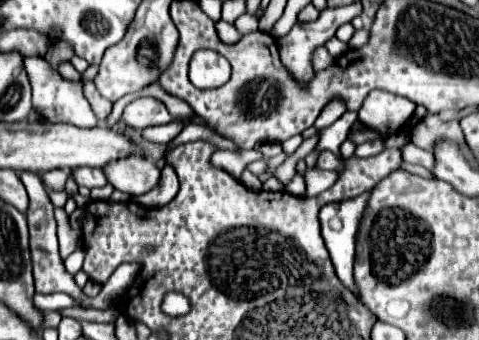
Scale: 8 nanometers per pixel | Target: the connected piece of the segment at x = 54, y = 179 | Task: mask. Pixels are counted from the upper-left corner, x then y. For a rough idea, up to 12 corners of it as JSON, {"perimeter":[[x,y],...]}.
{"perimeter":[[60,169],[40,175],[48,191],[62,191],[68,175]]}

